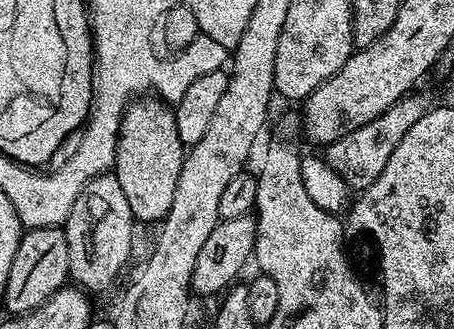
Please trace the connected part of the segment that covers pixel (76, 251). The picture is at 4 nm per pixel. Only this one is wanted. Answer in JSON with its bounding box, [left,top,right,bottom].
[62,174,132,292]

